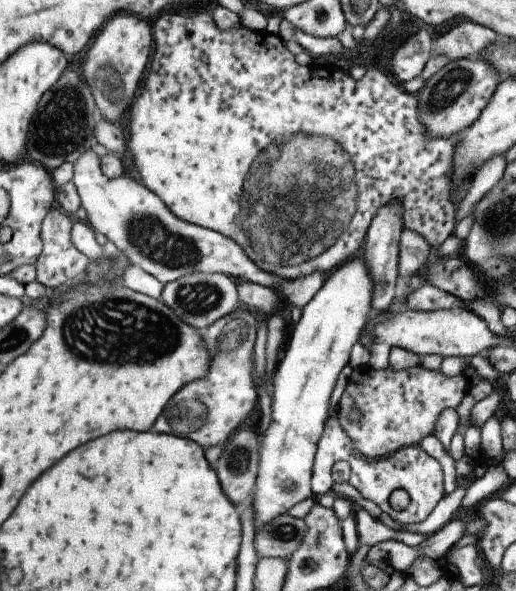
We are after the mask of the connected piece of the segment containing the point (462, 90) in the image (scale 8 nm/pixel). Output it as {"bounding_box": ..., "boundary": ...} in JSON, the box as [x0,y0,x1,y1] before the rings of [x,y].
{"bounding_box":[415,56,499,140],"boundary":[[[481,56],[447,62],[441,70],[433,74],[433,78],[423,82],[419,92],[415,92],[417,118],[421,126],[425,126],[427,136],[431,140],[449,140],[457,136],[463,128],[473,126],[481,110],[493,98],[493,92],[497,90],[499,82],[499,74],[485,60],[481,60]]]}

